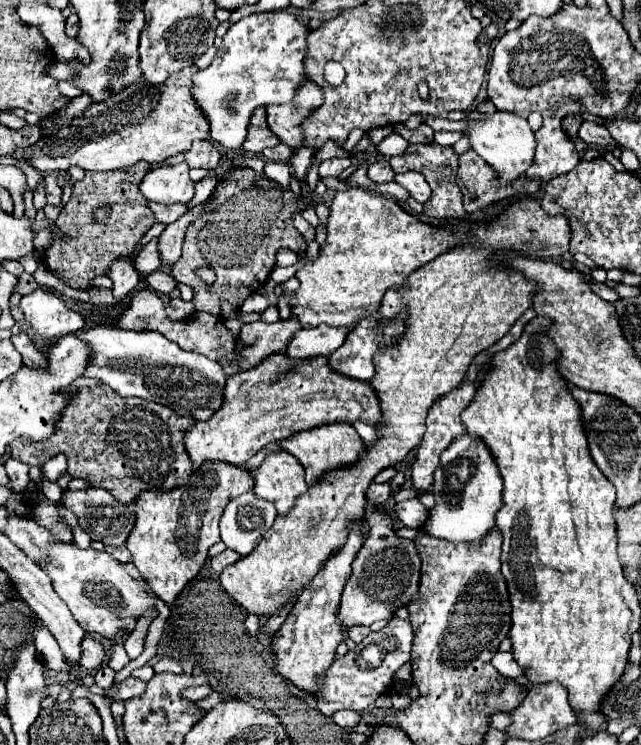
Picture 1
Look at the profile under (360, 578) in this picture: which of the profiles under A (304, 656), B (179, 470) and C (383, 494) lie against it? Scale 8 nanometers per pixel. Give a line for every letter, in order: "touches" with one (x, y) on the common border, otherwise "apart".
A: touches (343, 588)
B: apart
C: touches (373, 504)

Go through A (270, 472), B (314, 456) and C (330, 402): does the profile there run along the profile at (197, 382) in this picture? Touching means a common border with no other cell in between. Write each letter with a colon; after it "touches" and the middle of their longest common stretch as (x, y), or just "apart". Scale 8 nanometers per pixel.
A: apart
B: apart
C: touches (219, 406)

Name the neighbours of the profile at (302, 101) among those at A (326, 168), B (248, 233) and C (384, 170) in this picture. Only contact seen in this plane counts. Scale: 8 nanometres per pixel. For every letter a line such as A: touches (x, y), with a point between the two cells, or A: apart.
A: apart
B: apart
C: apart

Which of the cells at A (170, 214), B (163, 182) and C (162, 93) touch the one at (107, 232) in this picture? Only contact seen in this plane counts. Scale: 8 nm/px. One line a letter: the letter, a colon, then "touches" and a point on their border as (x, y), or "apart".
A: touches (152, 211)
B: touches (139, 184)
C: touches (121, 168)

